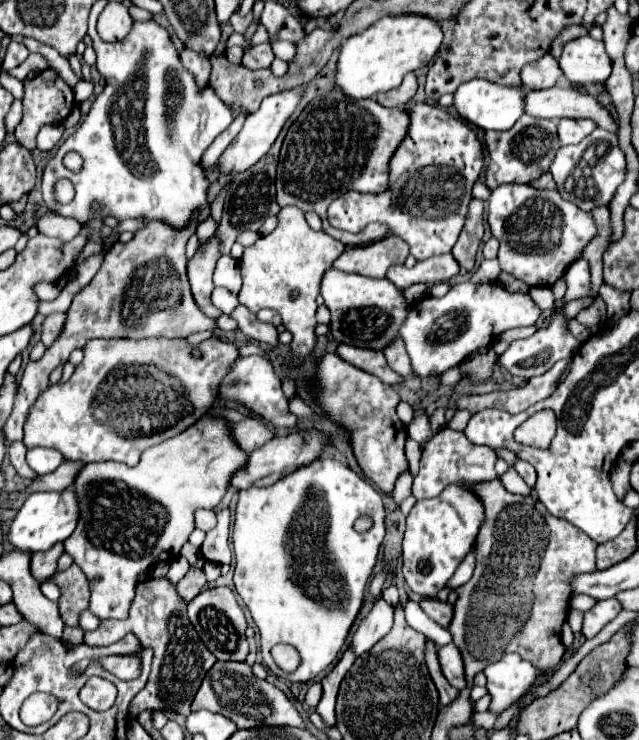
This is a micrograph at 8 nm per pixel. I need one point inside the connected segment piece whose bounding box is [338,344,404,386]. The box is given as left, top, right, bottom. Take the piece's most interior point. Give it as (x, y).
(372, 362)

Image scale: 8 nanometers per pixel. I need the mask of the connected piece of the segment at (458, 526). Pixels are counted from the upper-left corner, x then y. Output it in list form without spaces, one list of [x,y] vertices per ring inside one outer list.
[[[448,486],[440,496],[430,500],[418,500],[406,518],[404,534],[404,564],[402,574],[412,592],[428,598],[446,588],[448,580],[454,576],[458,564],[468,554],[480,524],[484,518],[482,500],[470,492],[464,492],[458,486]]]

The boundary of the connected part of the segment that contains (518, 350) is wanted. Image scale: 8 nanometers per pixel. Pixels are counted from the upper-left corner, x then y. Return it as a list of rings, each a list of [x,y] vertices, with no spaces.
[[[556,316],[552,320],[552,324],[546,328],[546,330],[538,330],[534,336],[526,338],[526,340],[516,340],[512,342],[512,346],[500,356],[500,362],[508,368],[508,372],[512,376],[518,376],[518,378],[532,378],[532,376],[540,376],[544,374],[546,370],[550,370],[558,360],[562,358],[572,358],[574,350],[580,348],[580,342],[564,328],[566,320]]]

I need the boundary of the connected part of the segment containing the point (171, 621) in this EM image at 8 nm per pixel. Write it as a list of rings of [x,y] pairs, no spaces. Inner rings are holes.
[[[152,578],[136,586],[136,598],[130,606],[126,620],[102,620],[92,632],[84,632],[84,644],[104,646],[123,638],[128,632],[138,636],[142,648],[154,650],[152,672],[144,690],[140,690],[130,702],[130,714],[138,716],[142,710],[174,710],[184,716],[190,714],[190,704],[200,688],[204,674],[214,666],[216,658],[196,636],[188,616],[186,602],[178,596],[176,586],[164,578]]]

